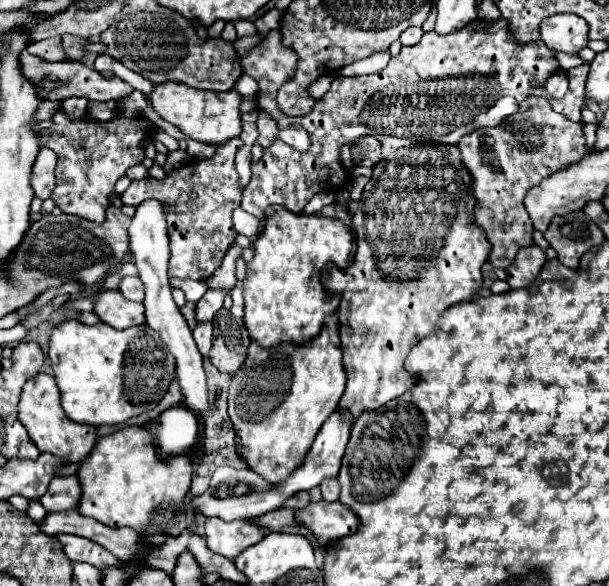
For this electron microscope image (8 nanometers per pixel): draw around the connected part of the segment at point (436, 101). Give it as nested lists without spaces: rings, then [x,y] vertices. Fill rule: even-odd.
[[[477,19],[447,37],[439,37],[433,31],[425,33],[417,45],[403,47],[399,57],[391,59],[389,65],[375,75],[335,77],[331,91],[325,93],[323,99],[317,101],[315,109],[309,115],[289,117],[289,115],[281,113],[275,97],[277,97],[277,91],[287,81],[293,79],[295,69],[297,69],[297,53],[291,47],[283,45],[281,33],[277,29],[271,29],[259,45],[255,45],[249,53],[245,53],[241,57],[243,71],[247,75],[251,75],[259,85],[257,107],[261,111],[265,111],[269,117],[273,117],[277,121],[279,129],[285,129],[293,123],[303,125],[311,137],[313,147],[307,152],[299,153],[293,147],[289,147],[287,143],[275,139],[263,151],[263,157],[251,165],[253,175],[251,175],[249,185],[243,189],[241,207],[247,213],[255,215],[259,221],[265,221],[267,219],[265,209],[271,205],[283,205],[289,211],[299,213],[299,211],[303,211],[303,207],[309,203],[309,199],[313,195],[325,193],[325,191],[335,193],[335,191],[343,189],[347,183],[347,173],[339,159],[339,151],[343,145],[347,145],[353,139],[363,137],[363,135],[375,135],[379,139],[379,137],[387,137],[387,133],[395,133],[395,137],[399,137],[401,145],[405,145],[405,139],[411,145],[411,143],[425,143],[425,141],[439,143],[441,137],[447,137],[447,145],[457,145],[461,141],[461,137],[473,133],[479,127],[501,125],[507,117],[511,117],[519,109],[519,103],[525,97],[529,97],[531,89],[543,87],[547,83],[547,77],[555,75],[561,69],[555,55],[557,53],[553,49],[549,49],[547,45],[543,45],[541,41],[537,41],[535,45],[515,45],[515,41],[511,41],[507,37],[507,23],[503,19],[499,19],[499,21]]]

